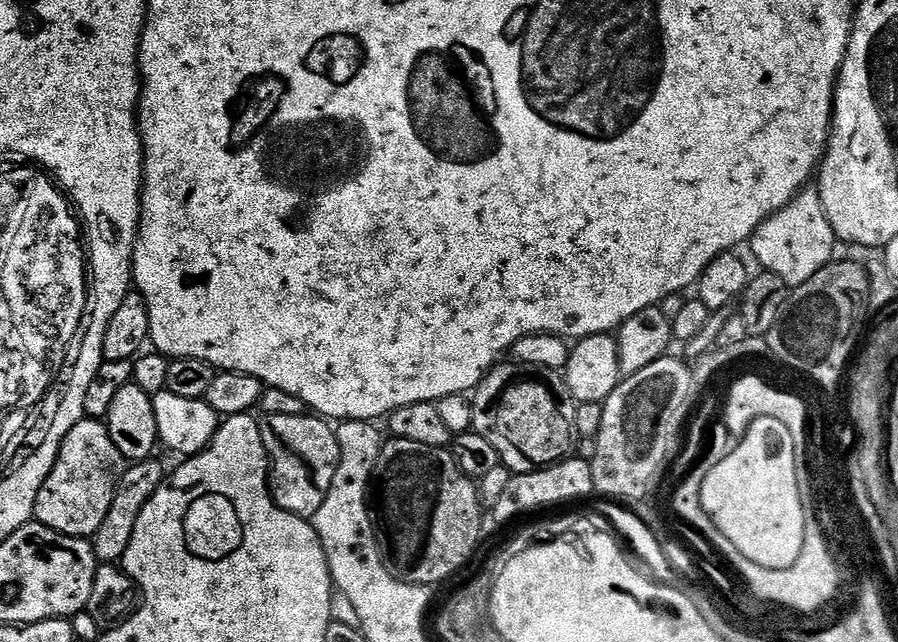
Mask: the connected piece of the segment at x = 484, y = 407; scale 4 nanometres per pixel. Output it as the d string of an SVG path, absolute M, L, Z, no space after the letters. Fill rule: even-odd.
M497 363L496 367L480 381L480 387L475 389L472 400L472 426L475 432L482 434L490 446L500 455L501 465L512 474L535 472L547 464L555 464L573 455L572 447L578 441L576 431L577 403L573 400L568 383L560 372L549 368L539 368L533 364Z

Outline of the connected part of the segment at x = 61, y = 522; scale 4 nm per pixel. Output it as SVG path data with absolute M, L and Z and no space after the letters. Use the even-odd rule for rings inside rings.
M80 420L60 443L58 458L36 499L35 519L67 536L90 538L106 519L121 475L122 457L114 438L110 438L107 423Z

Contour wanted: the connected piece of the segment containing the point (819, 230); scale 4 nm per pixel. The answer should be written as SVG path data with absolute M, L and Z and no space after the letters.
M812 186L801 188L799 194L781 212L775 212L769 220L758 226L758 230L752 235L750 247L760 263L759 267L763 271L778 274L778 278L782 278L789 289L802 286L804 282L814 278L814 274L818 274L818 270L825 268L833 259L832 251L838 247L819 191Z

